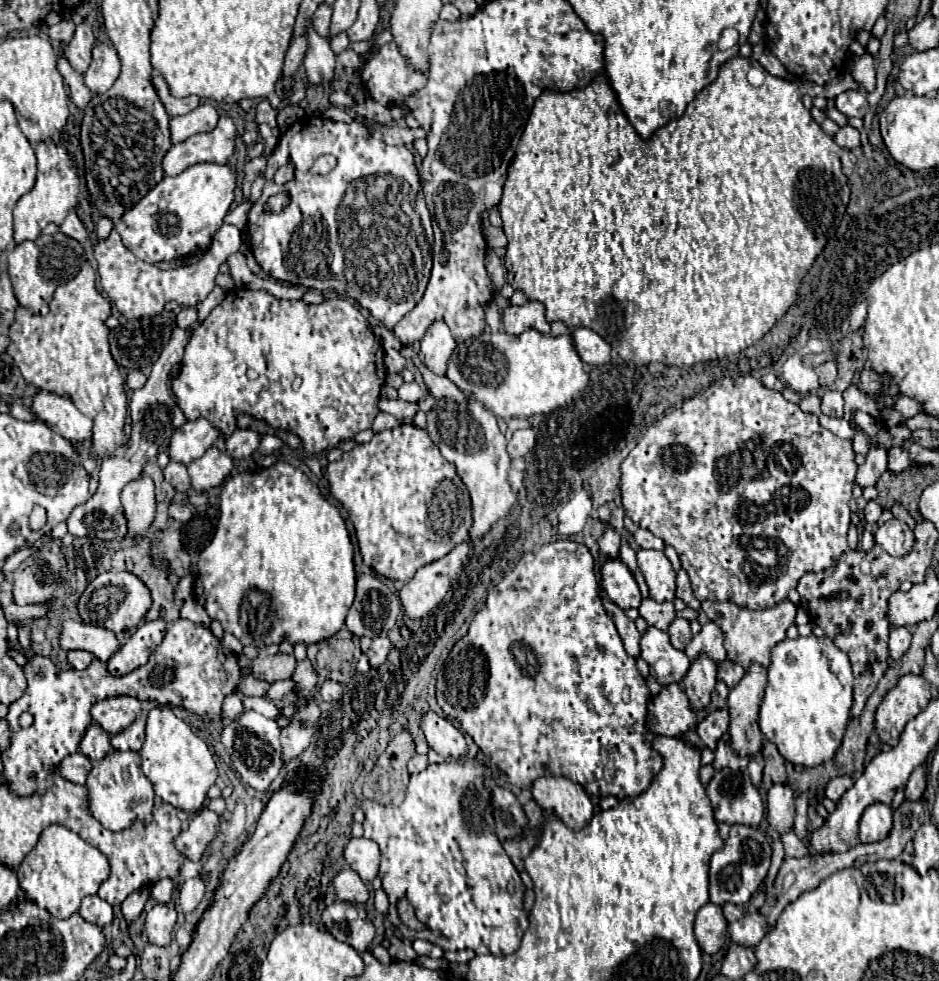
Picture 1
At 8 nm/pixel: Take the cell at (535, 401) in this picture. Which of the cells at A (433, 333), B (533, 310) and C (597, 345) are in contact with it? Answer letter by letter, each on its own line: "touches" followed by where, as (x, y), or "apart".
A: touches (449, 359)
B: touches (525, 331)
C: touches (576, 351)

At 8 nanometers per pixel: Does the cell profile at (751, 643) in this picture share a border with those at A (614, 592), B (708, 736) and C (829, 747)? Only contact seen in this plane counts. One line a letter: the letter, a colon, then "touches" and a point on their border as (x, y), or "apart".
A: apart
B: apart
C: touches (770, 652)

